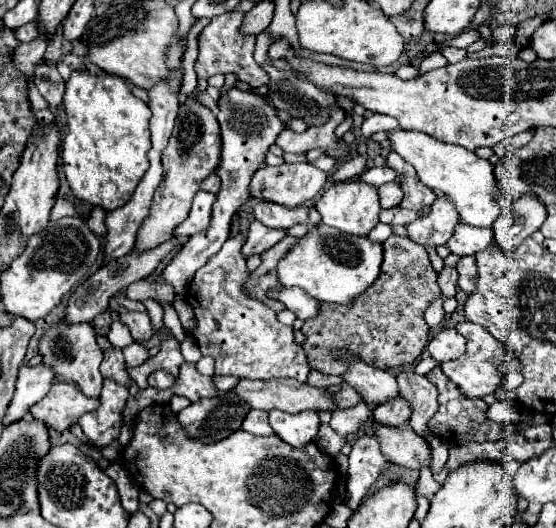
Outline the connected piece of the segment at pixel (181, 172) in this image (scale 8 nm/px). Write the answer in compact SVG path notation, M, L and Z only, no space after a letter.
M193 102L181 104L171 140L163 150L163 170L165 170L163 182L155 190L151 212L137 232L135 250L155 248L171 238L173 228L187 218L193 198L201 190L201 182L219 166L219 148L221 148L219 122L215 120L215 114L203 104Z

